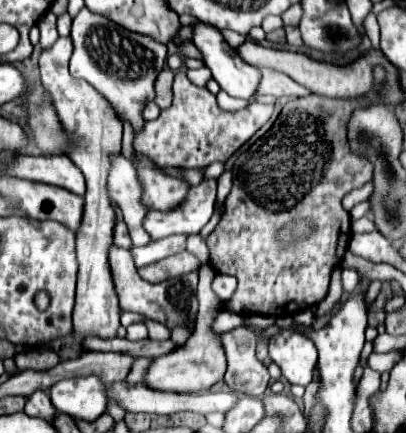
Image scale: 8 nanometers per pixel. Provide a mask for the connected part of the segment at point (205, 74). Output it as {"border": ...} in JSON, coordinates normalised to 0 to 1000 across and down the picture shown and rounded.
{"border":[[[495,155],[495,159],[480,159],[480,164],[461,164],[461,178],[475,196],[485,201],[505,201],[510,187],[520,182],[520,164],[510,155]]]}

